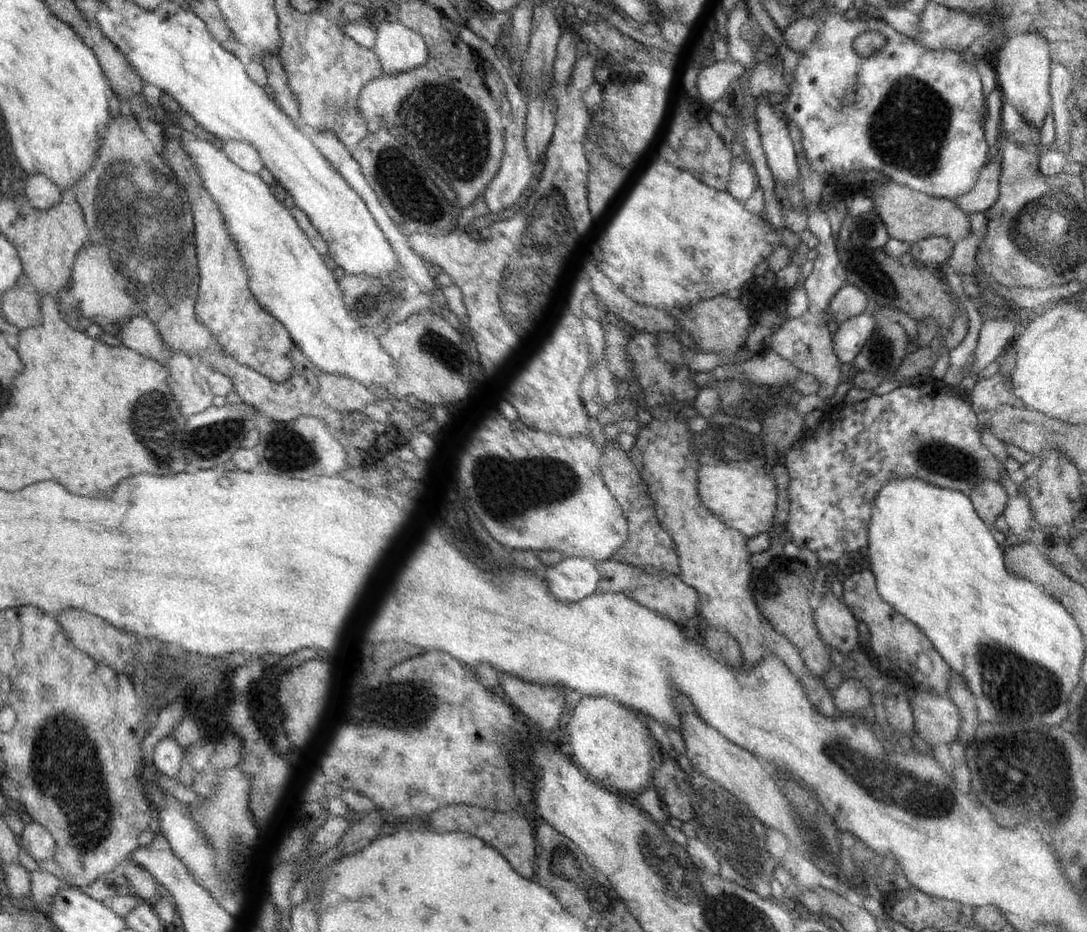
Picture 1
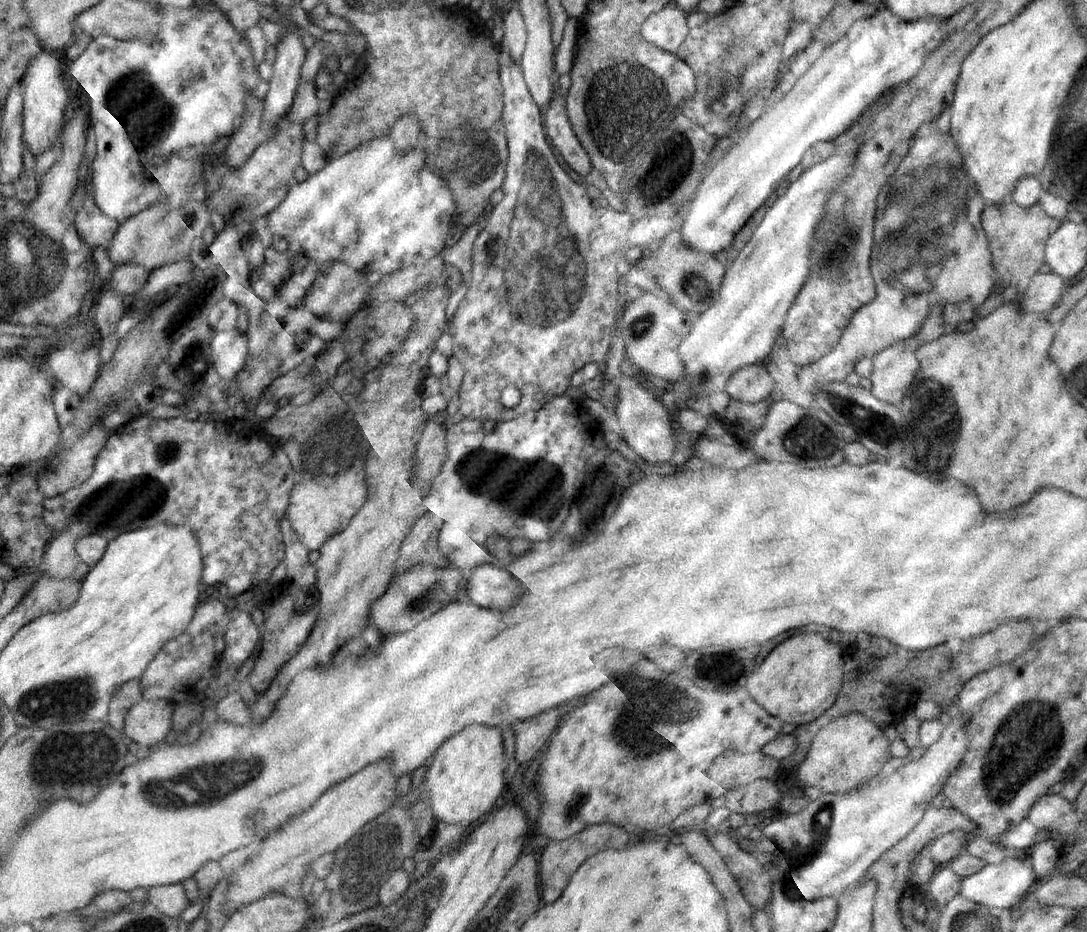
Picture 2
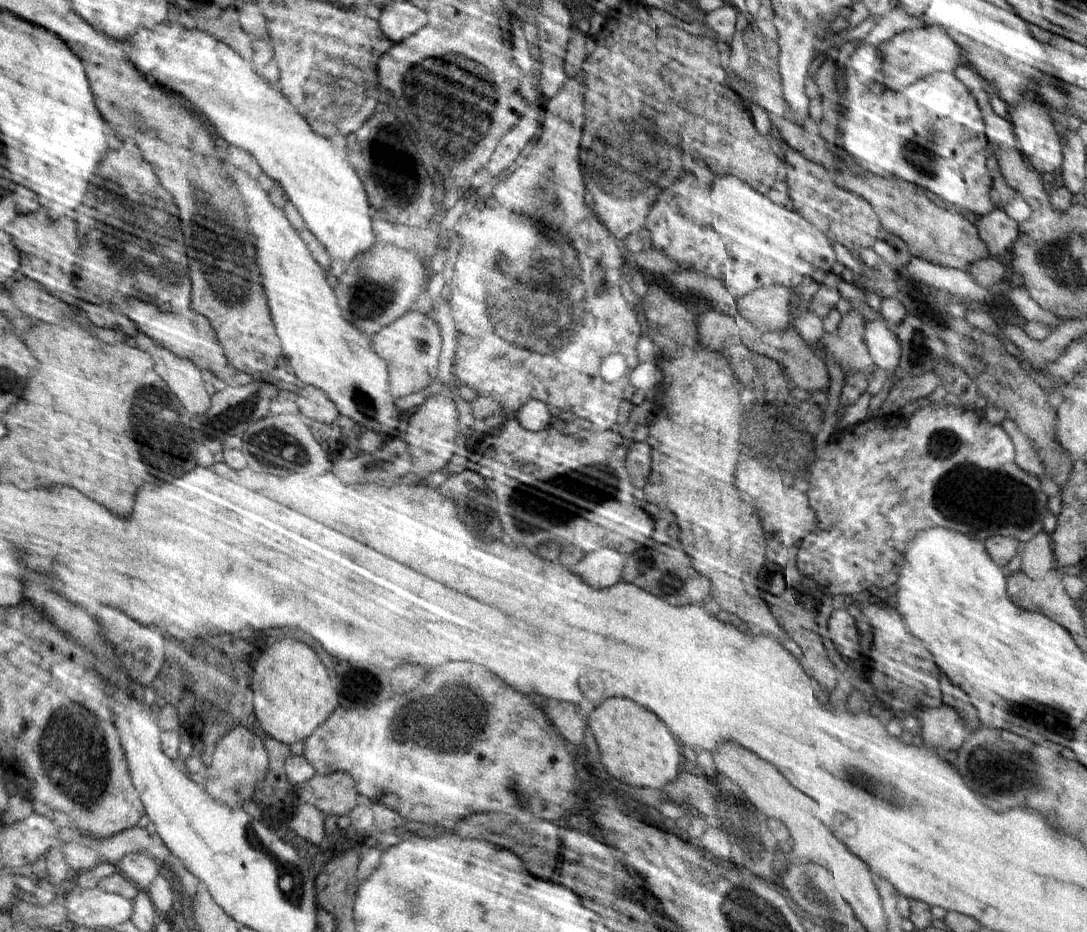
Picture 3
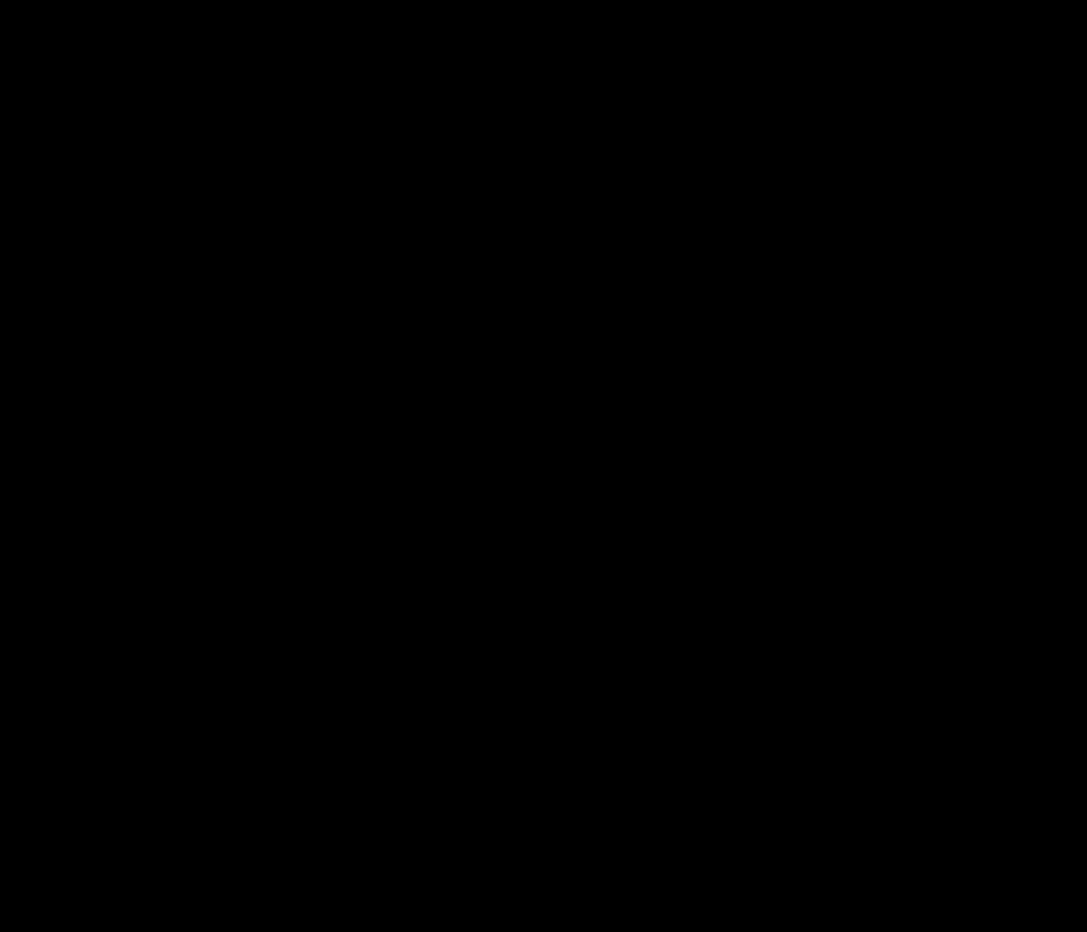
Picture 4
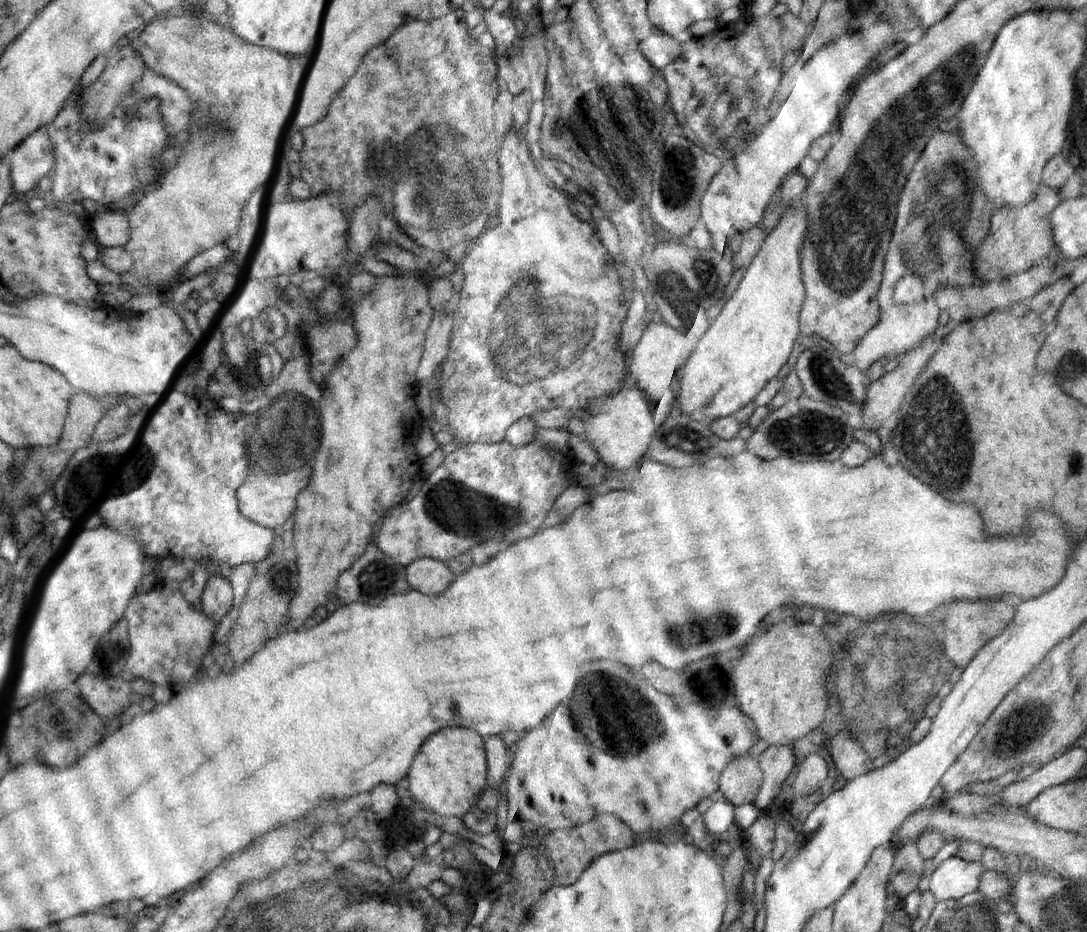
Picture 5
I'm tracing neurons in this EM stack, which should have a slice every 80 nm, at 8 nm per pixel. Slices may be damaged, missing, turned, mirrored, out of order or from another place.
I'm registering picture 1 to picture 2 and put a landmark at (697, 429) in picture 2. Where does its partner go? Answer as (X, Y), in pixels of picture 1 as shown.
(414, 454)

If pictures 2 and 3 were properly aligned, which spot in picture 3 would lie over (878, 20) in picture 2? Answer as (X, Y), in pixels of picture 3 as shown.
(171, 22)

